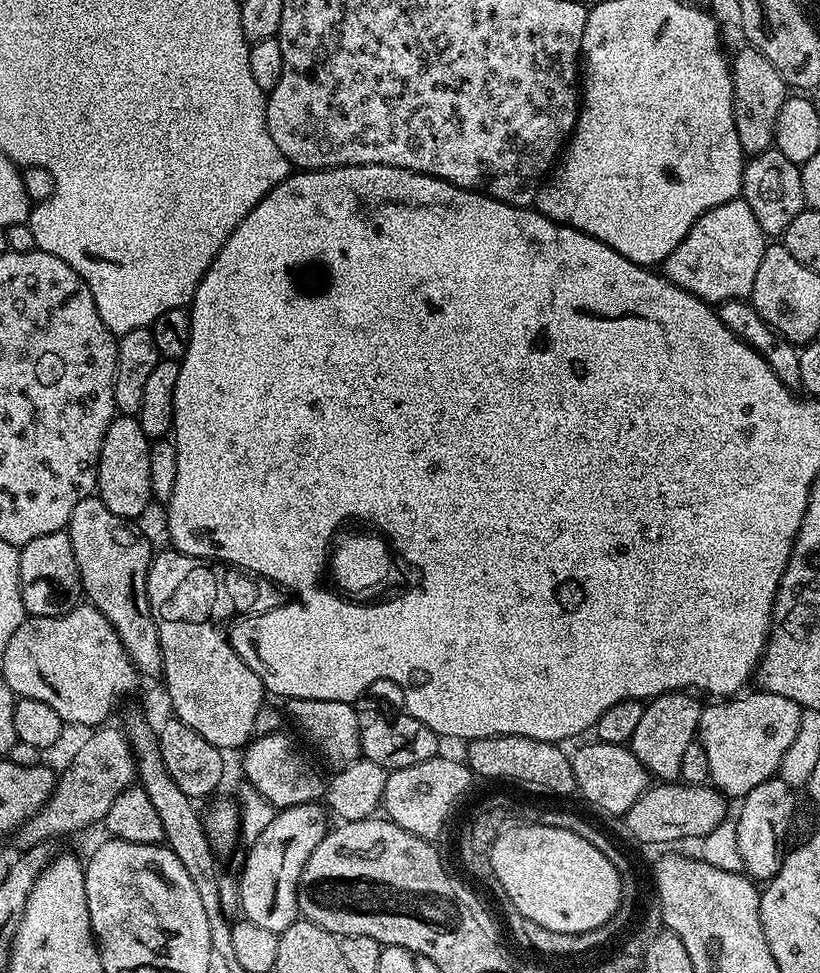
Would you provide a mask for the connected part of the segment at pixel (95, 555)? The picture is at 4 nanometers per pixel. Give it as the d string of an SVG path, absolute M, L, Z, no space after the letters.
M93 494L74 506L66 531L74 546L80 587L87 603L94 605L108 619L110 626L114 626L130 662L141 677L159 677L164 670L164 659L146 586L154 547L136 526L111 512L99 495Z

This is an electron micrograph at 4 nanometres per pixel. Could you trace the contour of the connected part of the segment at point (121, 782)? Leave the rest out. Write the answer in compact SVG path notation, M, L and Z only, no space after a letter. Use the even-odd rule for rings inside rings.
M100 726L91 733L89 741L75 755L64 771L59 773L52 797L25 824L14 833L21 849L33 848L36 844L52 842L55 836L68 836L80 832L91 824L99 825L122 790L133 787L136 775L136 758L128 737L123 731L109 726Z

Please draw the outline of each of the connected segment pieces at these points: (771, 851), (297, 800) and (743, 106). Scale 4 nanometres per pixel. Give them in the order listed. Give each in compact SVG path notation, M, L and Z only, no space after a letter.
M773 778L762 782L750 790L750 794L742 797L744 804L740 808L740 816L735 817L738 830L738 850L742 850L744 872L760 882L767 882L778 874L786 855L784 839L788 836L788 827L795 814L796 796L794 788L781 778Z
M284 732L264 736L256 736L250 740L243 749L242 768L245 781L253 784L254 788L271 802L278 810L290 806L317 803L324 795L326 789L325 777L321 777L300 755L296 754L295 744Z
M744 46L736 57L731 57L730 67L734 90L734 124L738 130L738 142L742 142L745 157L751 158L773 147L778 126L778 110L782 110L782 102L788 99L790 89L784 83L782 74L774 70L770 58L763 56L757 48Z

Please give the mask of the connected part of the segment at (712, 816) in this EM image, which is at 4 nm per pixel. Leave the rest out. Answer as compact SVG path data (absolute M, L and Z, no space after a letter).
M660 782L655 786L649 786L630 806L630 810L625 812L622 817L622 823L628 827L628 832L640 844L672 844L675 840L688 840L691 836L703 838L714 830L723 820L729 819L728 812L729 801L723 792L717 792L715 788L708 784L685 784L683 782Z

